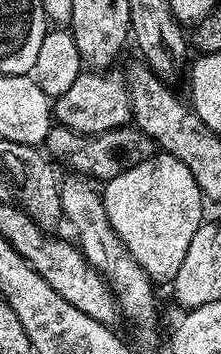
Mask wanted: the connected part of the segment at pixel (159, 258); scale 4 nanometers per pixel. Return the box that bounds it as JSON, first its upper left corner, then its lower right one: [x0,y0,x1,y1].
[101,153,205,281]

